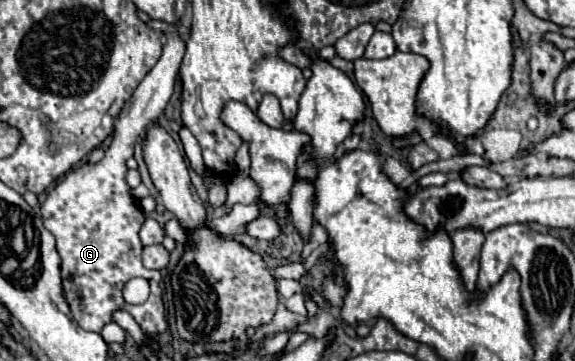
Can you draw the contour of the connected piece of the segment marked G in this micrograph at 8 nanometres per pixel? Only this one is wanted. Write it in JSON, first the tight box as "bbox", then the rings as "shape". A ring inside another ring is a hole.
{"bbox":[42,33,186,335],"shape":[[[166,33],[162,55],[114,121],[114,139],[104,159],[96,165],[84,163],[82,167],[66,173],[42,203],[42,223],[56,237],[58,253],[62,257],[64,297],[74,319],[86,331],[100,331],[116,309],[126,309],[146,335],[158,335],[166,331],[160,289],[162,275],[160,271],[150,271],[142,265],[142,243],[138,231],[144,223],[144,215],[124,179],[128,171],[124,163],[128,157],[132,157],[134,143],[138,141],[142,129],[156,123],[170,101],[184,53],[186,43],[180,39],[180,35]],[[132,277],[144,277],[150,283],[150,297],[140,305],[130,305],[122,297],[122,289]]]}

